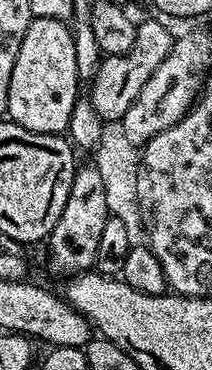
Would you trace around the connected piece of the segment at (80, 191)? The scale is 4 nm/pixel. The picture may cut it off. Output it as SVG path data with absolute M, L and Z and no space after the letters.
M93 164L78 167L73 175L72 188L63 214L47 237L49 262L52 268L59 274L67 274L66 276L88 271L94 265L94 252L98 248L99 236L108 217L101 174Z

